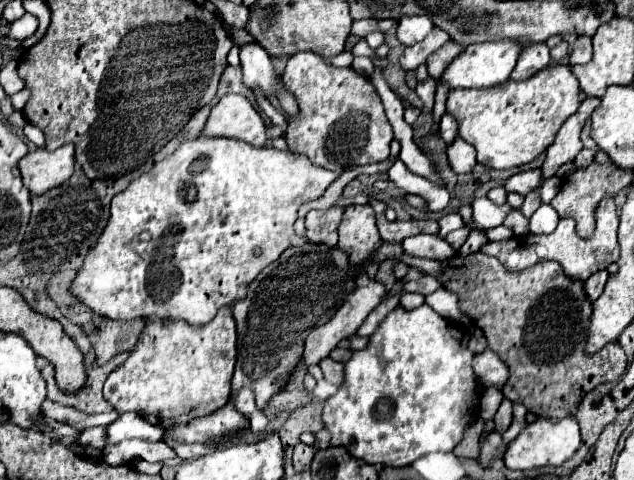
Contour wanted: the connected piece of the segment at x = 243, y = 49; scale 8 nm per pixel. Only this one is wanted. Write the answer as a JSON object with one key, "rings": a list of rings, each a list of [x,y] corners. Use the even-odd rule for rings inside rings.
{"rings":[[[242,44],[240,46],[240,64],[242,64],[242,74],[244,74],[244,84],[248,88],[260,86],[266,94],[266,98],[280,96],[278,94],[278,74],[270,64],[270,56],[266,50],[258,44]]]}

